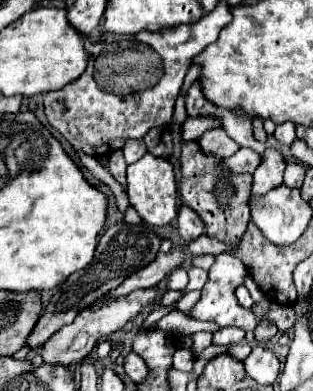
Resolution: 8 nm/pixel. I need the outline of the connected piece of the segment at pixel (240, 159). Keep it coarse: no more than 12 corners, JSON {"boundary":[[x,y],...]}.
{"boundary":[[248,149],[222,159],[232,173],[254,173],[260,155]]}

